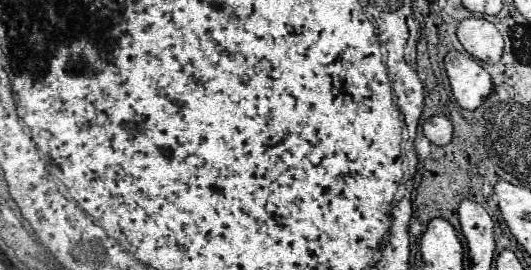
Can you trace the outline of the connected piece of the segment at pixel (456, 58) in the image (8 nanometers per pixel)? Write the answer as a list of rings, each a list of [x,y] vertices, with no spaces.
[[[451,50],[445,56],[445,70],[449,76],[453,96],[461,108],[479,108],[493,90],[491,74],[471,56]]]

